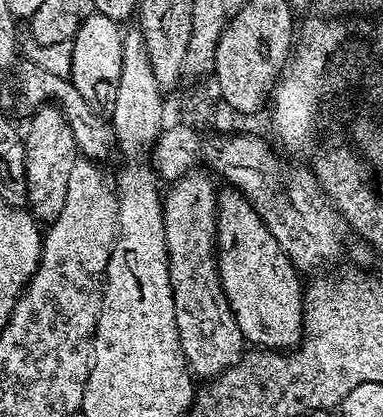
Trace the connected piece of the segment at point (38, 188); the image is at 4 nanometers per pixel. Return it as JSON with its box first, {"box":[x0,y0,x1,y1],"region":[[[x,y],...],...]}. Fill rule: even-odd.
{"box":[24,105,79,223],"region":[[[42,105],[32,114],[29,121],[29,130],[24,130],[25,165],[26,165],[26,195],[27,205],[34,218],[41,223],[51,223],[63,211],[63,202],[67,199],[67,182],[72,169],[79,159],[79,133],[71,127],[71,123],[65,118],[65,113],[56,105]]]}

